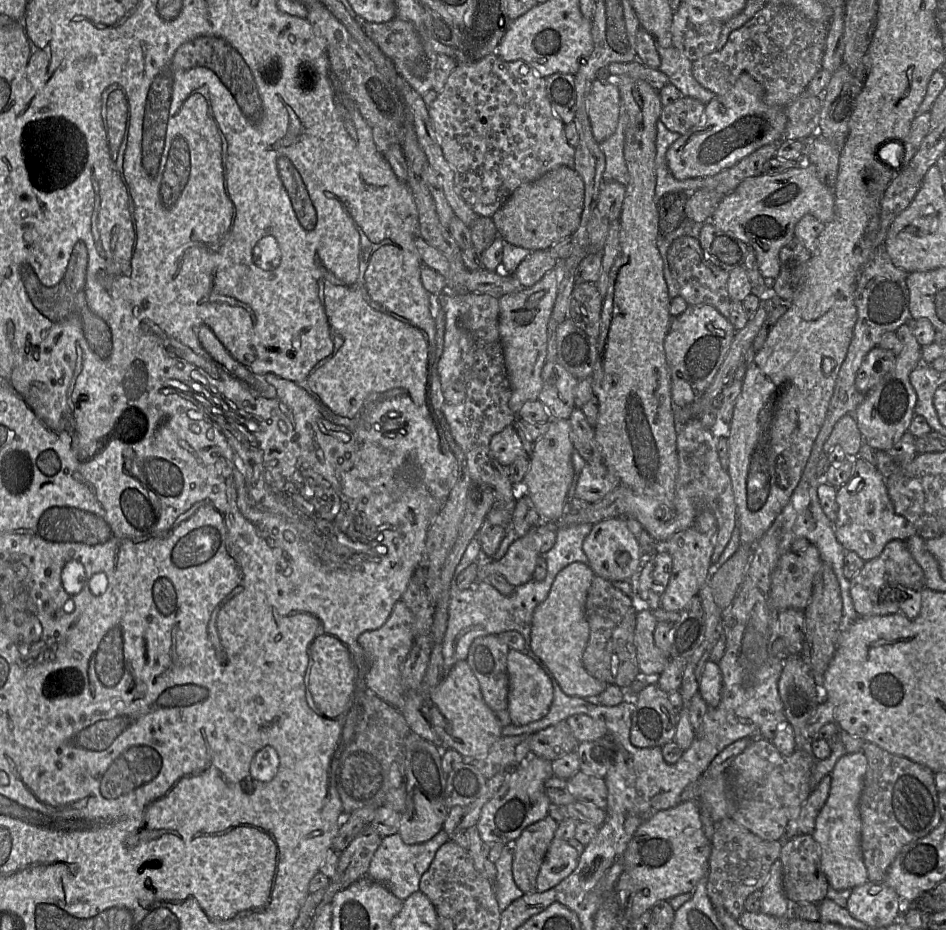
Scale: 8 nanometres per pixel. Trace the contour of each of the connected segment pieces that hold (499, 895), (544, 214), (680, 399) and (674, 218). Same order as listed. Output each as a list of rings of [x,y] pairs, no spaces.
[[[512,845],[507,846],[495,862],[497,877],[494,881],[494,893],[500,913],[514,900],[522,897],[524,893],[516,886],[512,876],[513,850]]]
[[[559,166],[535,181],[520,185],[492,216],[504,242],[531,252],[547,250],[571,237],[584,207],[584,182],[573,167]]]
[[[688,305],[681,315],[673,317],[664,348],[675,406],[685,407],[705,392],[722,366],[735,334],[731,322],[712,305]]]
[[[671,192],[663,196],[657,204],[658,225],[661,236],[674,231],[685,218],[685,205],[690,193]]]

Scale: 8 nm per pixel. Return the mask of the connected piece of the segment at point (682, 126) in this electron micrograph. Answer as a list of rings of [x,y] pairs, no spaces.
[[[682,96],[662,108],[660,120],[670,131],[684,135],[701,123],[705,106],[695,98]]]

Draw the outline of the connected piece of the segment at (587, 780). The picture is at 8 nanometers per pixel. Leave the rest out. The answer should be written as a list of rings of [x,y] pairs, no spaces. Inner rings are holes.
[[[579,771],[566,780],[566,785],[578,802],[589,802],[605,810],[608,804],[608,791],[605,778],[587,775]]]

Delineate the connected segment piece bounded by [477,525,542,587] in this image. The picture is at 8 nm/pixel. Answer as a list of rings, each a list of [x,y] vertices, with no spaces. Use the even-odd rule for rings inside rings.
[[[538,526],[533,527],[525,537],[517,538],[499,561],[486,555],[478,558],[479,584],[491,573],[501,574],[515,587],[532,580],[537,561],[542,556],[534,541]]]

